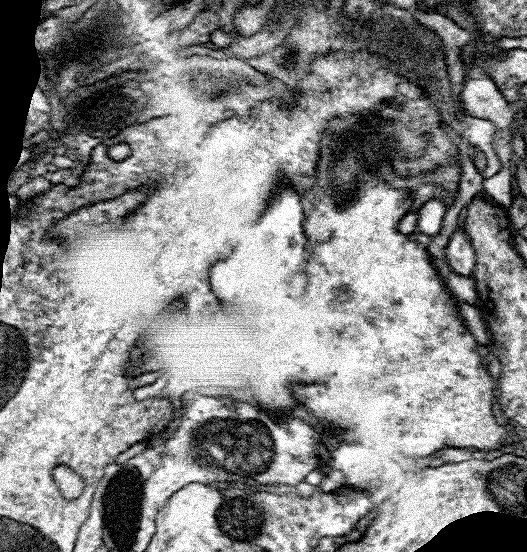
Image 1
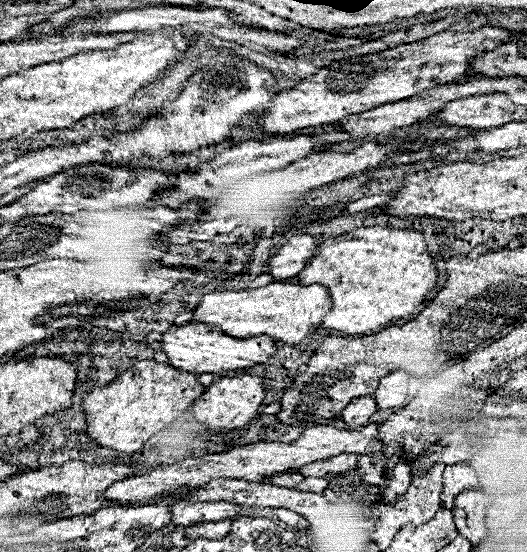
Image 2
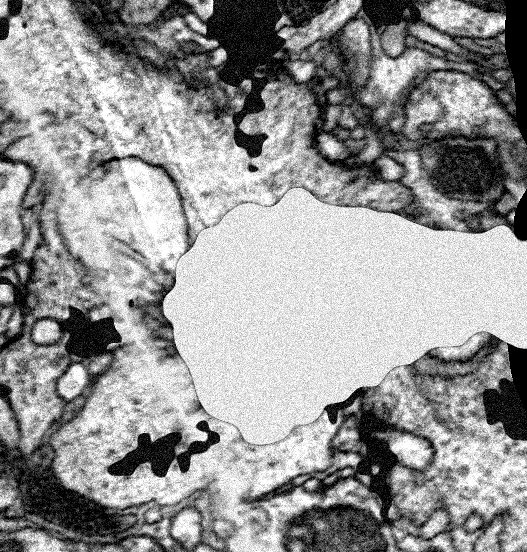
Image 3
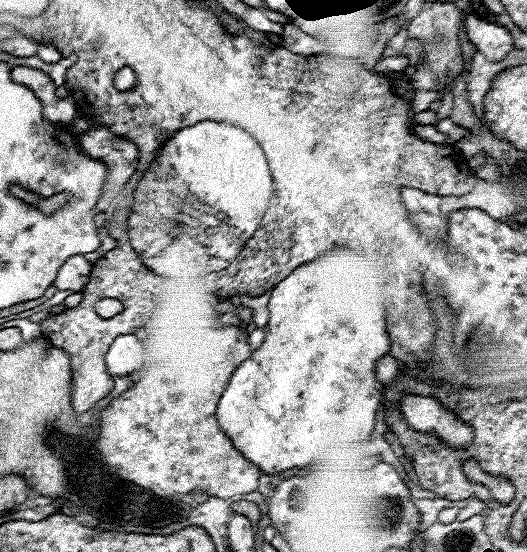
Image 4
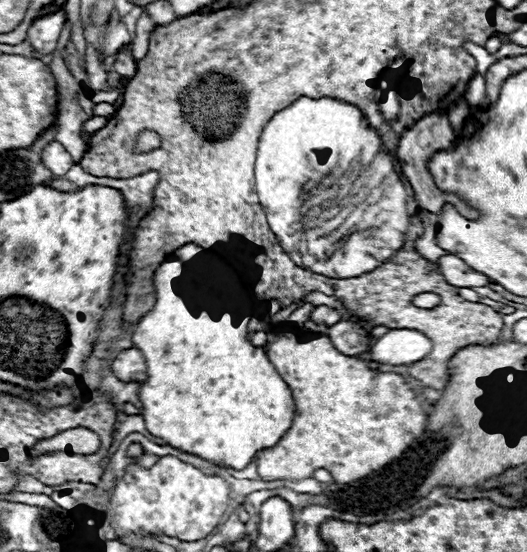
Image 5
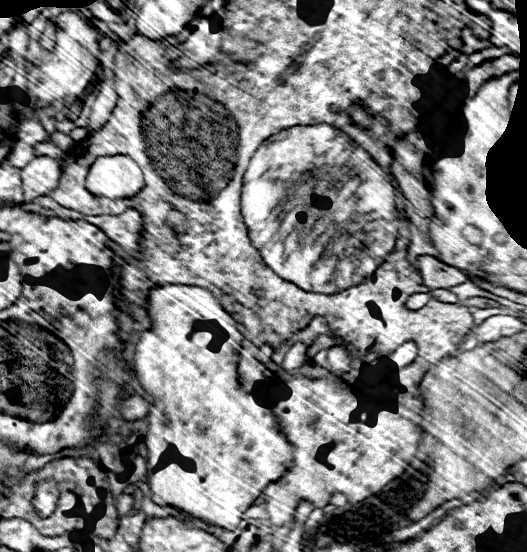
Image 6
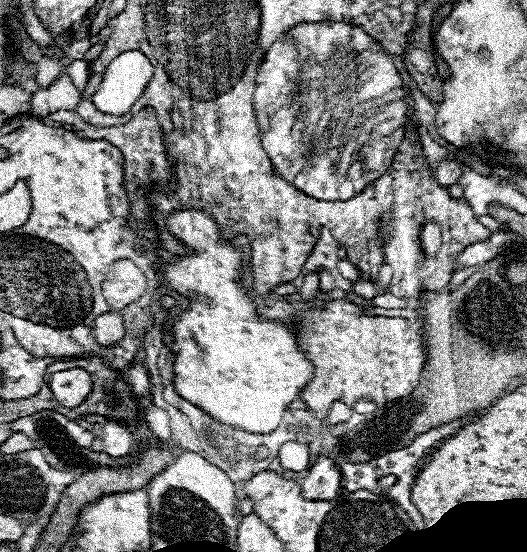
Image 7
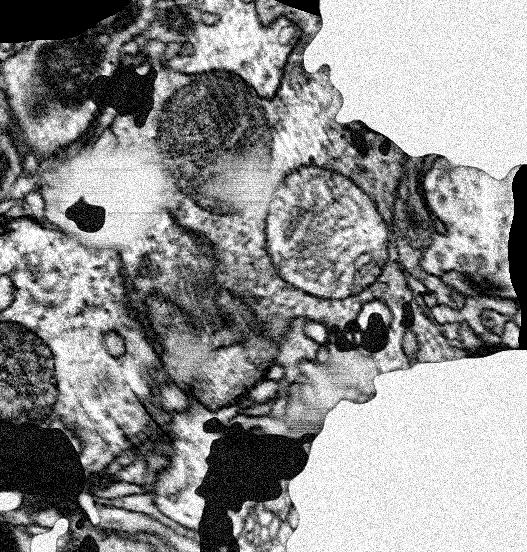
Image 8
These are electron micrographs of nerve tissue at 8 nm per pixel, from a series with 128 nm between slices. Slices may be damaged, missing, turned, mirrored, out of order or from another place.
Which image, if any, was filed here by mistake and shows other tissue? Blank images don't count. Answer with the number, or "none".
2

